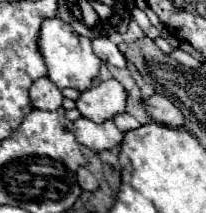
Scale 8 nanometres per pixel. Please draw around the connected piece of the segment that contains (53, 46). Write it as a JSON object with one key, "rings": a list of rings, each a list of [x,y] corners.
{"rings":[[[47,18],[41,24],[39,40],[37,40],[39,52],[47,64],[49,80],[57,88],[75,88],[75,90],[87,90],[93,84],[93,78],[99,74],[101,60],[91,50],[91,40],[87,36],[81,36],[75,32],[75,28],[59,18]]]}

